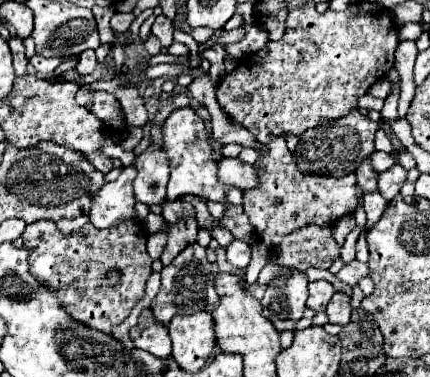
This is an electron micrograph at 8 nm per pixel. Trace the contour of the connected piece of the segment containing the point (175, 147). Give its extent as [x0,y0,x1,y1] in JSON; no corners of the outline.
[162,108,242,204]

